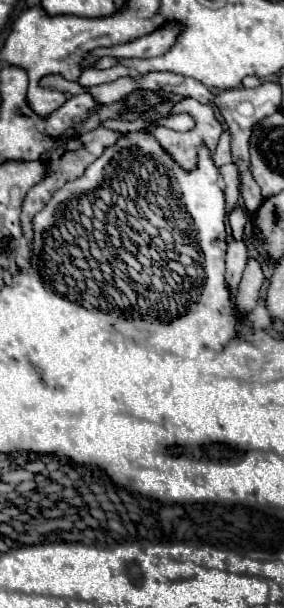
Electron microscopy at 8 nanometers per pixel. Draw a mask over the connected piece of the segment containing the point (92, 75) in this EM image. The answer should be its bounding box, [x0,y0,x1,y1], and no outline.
[78,64,129,87]

